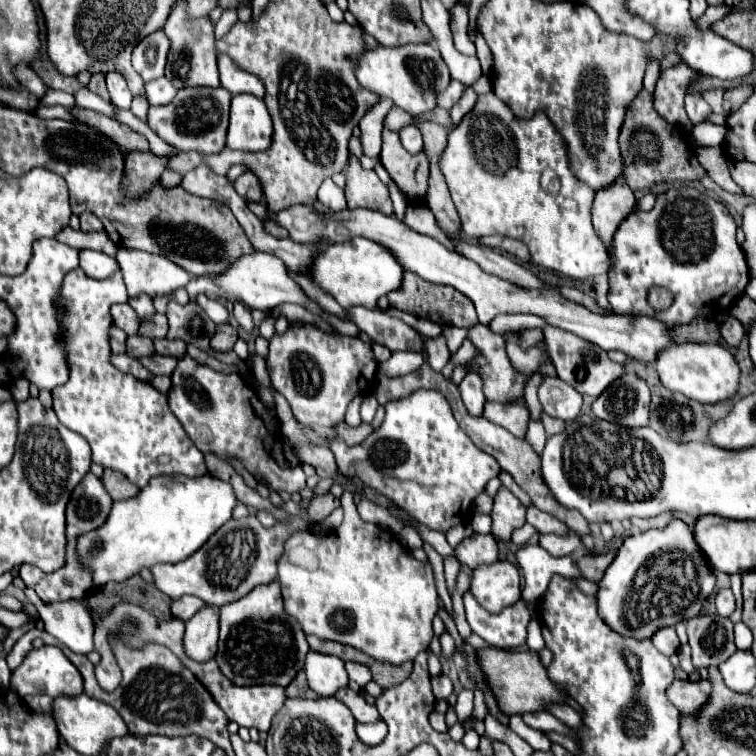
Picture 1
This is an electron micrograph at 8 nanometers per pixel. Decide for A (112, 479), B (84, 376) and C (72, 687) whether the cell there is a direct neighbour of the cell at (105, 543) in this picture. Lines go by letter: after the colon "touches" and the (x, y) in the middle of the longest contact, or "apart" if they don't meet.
A: touches (128, 498)
B: touches (173, 473)
C: apart

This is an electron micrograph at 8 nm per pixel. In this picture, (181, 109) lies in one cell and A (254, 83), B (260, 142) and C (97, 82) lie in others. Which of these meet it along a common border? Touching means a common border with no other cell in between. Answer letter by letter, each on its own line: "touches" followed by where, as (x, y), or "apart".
A: touches (227, 90)
B: touches (229, 121)
C: apart

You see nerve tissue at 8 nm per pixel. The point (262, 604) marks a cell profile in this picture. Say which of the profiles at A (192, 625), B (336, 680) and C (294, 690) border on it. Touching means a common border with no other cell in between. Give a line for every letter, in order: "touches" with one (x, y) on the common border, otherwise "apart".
A: touches (218, 634)
B: touches (304, 658)
C: touches (293, 677)

